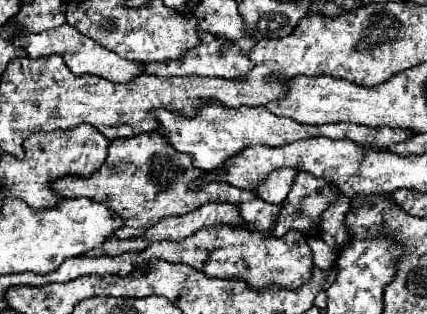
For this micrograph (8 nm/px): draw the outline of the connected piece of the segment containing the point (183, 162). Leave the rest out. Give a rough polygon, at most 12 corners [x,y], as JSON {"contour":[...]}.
{"contour":[[158,131],[114,139],[88,179],[54,181],[124,219],[120,239],[204,203],[234,203],[272,235],[284,205],[228,183],[196,183]]}

